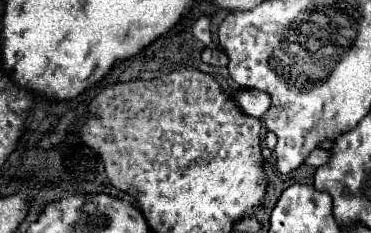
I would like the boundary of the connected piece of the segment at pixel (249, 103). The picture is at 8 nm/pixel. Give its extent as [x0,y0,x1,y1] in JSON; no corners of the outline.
[235,89,271,117]

